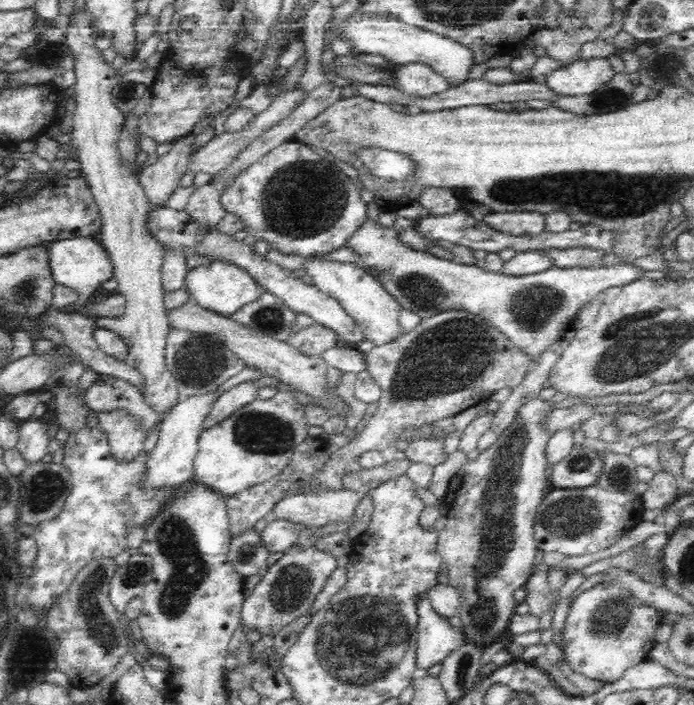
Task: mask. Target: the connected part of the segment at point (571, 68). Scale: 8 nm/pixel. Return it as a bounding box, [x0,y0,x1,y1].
[544,58,613,97]

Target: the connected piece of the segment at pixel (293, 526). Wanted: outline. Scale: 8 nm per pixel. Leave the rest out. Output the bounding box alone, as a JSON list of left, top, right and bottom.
[258,518,300,556]

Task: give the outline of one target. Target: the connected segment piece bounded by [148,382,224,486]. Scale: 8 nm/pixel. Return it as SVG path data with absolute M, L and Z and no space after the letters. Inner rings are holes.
M223 383L219 385L220 388L215 387L204 393L186 396L168 409L160 426L158 441L151 450L151 461L148 462L148 468L151 470L151 482L161 482L161 484L193 482L193 484L206 486L204 482L196 478L194 459L199 435L204 430L204 422L210 418L210 412L216 406L216 402L220 400L220 390L224 390L221 386Z

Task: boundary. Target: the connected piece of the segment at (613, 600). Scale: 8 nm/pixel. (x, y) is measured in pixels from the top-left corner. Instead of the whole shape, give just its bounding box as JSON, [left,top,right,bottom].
[562,580,672,681]

